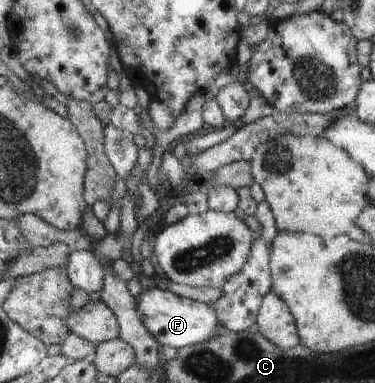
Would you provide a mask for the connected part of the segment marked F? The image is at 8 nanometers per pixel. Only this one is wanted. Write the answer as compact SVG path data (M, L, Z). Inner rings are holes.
M149 285L147 289L135 298L138 304L138 313L144 325L161 346L171 346L178 350L208 341L223 327L213 305L179 296L167 289L161 290L154 285Z

